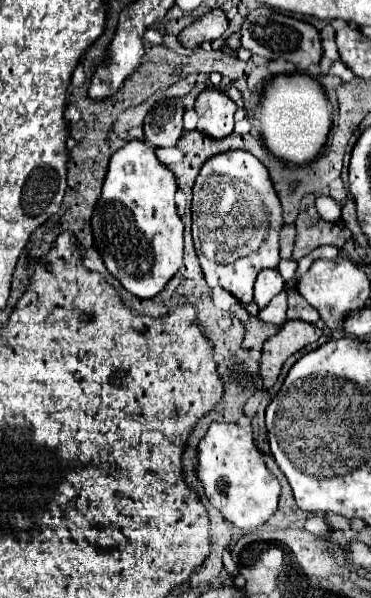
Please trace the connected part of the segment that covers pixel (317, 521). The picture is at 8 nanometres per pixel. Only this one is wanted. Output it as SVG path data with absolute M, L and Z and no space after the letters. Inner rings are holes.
M311 516L311 518L307 518L307 522L305 522L305 530L309 530L309 532L311 532L315 538L319 538L321 542L323 542L325 534L333 532L323 516Z

